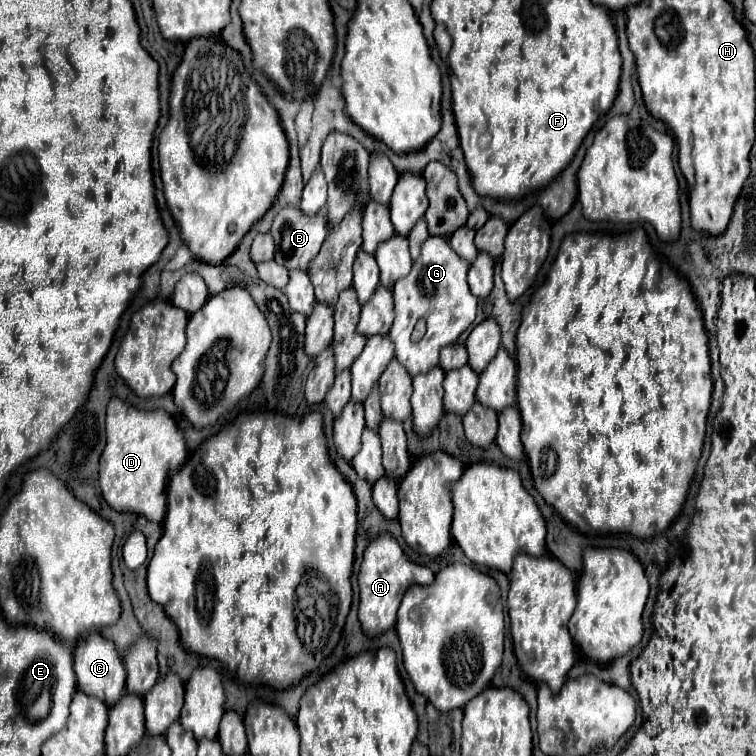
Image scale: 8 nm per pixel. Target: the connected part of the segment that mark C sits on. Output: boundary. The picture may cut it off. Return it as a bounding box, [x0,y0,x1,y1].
[74,633,126,707]

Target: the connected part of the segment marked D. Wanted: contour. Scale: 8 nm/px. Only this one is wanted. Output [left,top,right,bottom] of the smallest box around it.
[100,397,186,521]

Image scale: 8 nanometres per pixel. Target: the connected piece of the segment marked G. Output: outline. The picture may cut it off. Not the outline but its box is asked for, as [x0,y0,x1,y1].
[390,237,478,377]

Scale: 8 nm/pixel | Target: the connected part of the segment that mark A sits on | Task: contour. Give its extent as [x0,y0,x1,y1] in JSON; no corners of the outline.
[358,535,434,637]

